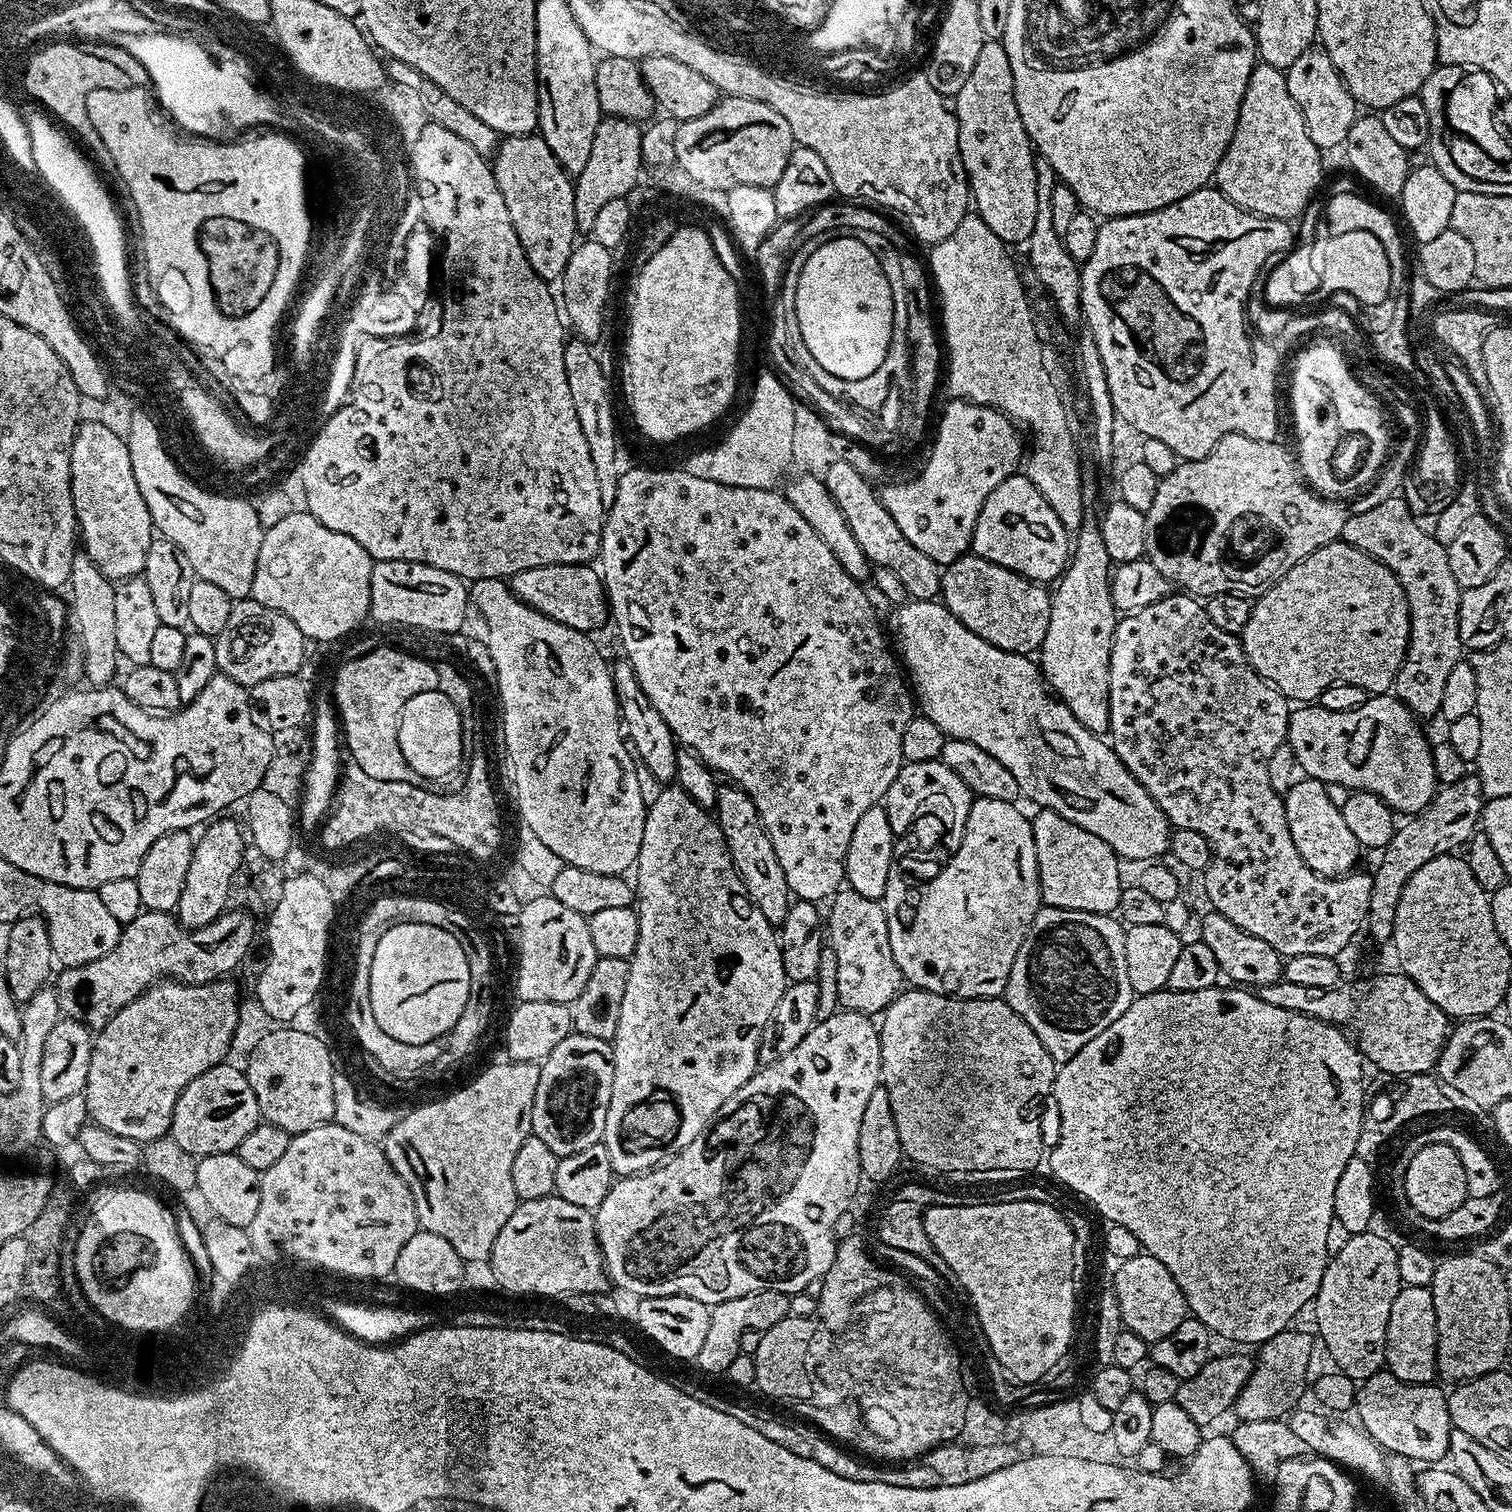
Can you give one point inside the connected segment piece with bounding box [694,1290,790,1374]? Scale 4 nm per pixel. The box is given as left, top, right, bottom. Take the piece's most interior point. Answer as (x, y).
(729, 1321)

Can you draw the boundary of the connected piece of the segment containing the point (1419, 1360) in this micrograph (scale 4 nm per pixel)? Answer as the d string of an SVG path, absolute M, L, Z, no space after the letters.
M1401 1287L1394 1306L1390 1306L1384 1359L1387 1371L1404 1384L1431 1384L1437 1379L1436 1315L1431 1288Z

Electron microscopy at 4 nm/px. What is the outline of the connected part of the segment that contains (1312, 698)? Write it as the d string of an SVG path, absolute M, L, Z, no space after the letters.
M1339 539L1314 550L1253 603L1242 643L1252 669L1289 701L1316 702L1326 686L1338 682L1362 686L1370 694L1387 693L1396 683L1409 634L1408 603L1396 575L1381 560Z

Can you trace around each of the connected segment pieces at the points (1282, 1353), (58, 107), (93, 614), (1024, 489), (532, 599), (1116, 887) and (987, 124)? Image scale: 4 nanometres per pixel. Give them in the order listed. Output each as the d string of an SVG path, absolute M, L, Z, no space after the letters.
M1292 1331L1279 1332L1259 1345L1260 1357L1255 1357L1252 1372L1234 1405L1237 1421L1279 1420L1297 1407L1297 1400L1306 1388L1304 1379L1308 1376L1308 1367L1312 1364L1312 1340Z
M52 44L49 48L44 48L41 52L33 51L27 59L27 68L22 75L22 83L24 88L36 100L41 100L46 107L49 108L53 117L59 118L65 110L66 114L80 112L80 104L82 108L86 108L86 98L90 94L90 90L124 90L122 84L128 84L128 80L124 80L124 76L116 76L116 72L120 72L120 68L112 68L112 64L104 64L104 57L99 51L87 52L84 48L75 48L72 44Z
M78 550L72 556L72 565L68 575L67 587L72 588L70 616L76 619L76 628L80 631L80 644L84 647L84 676L93 688L111 685L116 676L118 661L118 637L116 637L114 619L114 594L116 584L102 574L102 570L92 560L87 550Z
M1017 474L1006 478L1002 486L998 486L986 498L986 506L982 506L982 514L978 514L978 522L974 526L971 551L977 556L986 558L986 562L994 562L998 566L1006 566L1006 570L1014 570L1027 580L1035 580L1045 586L1059 581L1070 559L1070 532L1058 522L1058 514L1050 510L1050 502L1042 498L1038 486L1026 474Z
M591 563L551 564L538 566L534 570L522 570L518 575L511 577L510 587L519 600L546 614L546 618L562 622L562 626L570 626L579 632L592 634L595 633L595 628L609 623L608 593L604 590L601 573Z
M1047 810L1031 817L1034 846L1040 871L1040 899L1047 907L1082 910L1083 912L1115 913L1120 897L1121 861L1102 838L1082 830L1074 822Z
M984 41L982 51L978 54L978 62L974 70L970 70L970 78L966 78L966 86L962 86L962 90L954 98L954 111L956 120L960 124L958 146L964 168L968 172L969 185L973 189L984 188L977 196L975 193L975 211L1005 245L1023 245L1030 238L1030 230L1034 230L1034 218L1038 214L1038 202L1042 196L1041 193L1036 193L1037 157L1034 155L1032 142L1022 126L1022 118L1018 114L1010 58L1006 58L1006 50L1001 41Z

